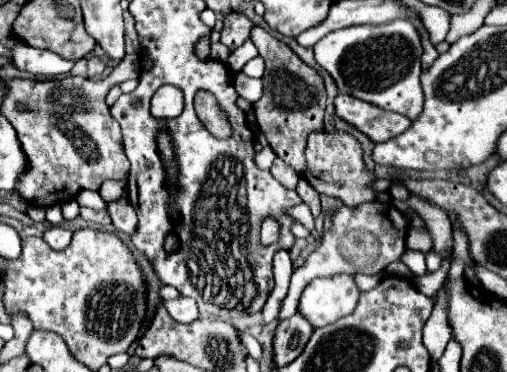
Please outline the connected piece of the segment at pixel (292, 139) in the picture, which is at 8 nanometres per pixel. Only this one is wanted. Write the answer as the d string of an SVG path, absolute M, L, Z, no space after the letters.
M254 26L250 40L258 48L260 56L266 62L264 72L264 96L254 104L258 116L258 128L266 134L266 140L276 156L280 156L288 166L298 174L306 168L304 148L306 138L312 130L322 130L324 106L326 106L326 88L318 70L304 64L284 42L270 36L264 28Z

